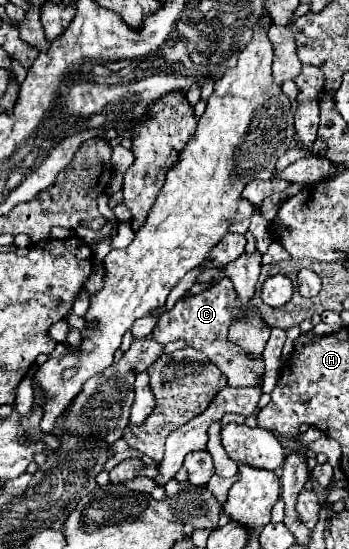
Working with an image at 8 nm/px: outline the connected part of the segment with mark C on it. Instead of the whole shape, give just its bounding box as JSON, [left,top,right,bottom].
[153,276,265,388]

